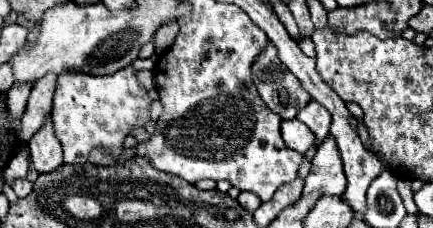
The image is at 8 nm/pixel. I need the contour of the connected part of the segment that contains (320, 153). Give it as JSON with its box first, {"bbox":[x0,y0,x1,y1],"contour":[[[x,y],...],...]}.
{"bbox":[303,137,345,197],"contour":[[[327,137],[317,145],[317,153],[311,161],[311,173],[305,179],[303,195],[309,191],[321,191],[323,195],[341,197],[345,191],[345,175],[341,155],[337,153],[337,143],[333,137]]]}

